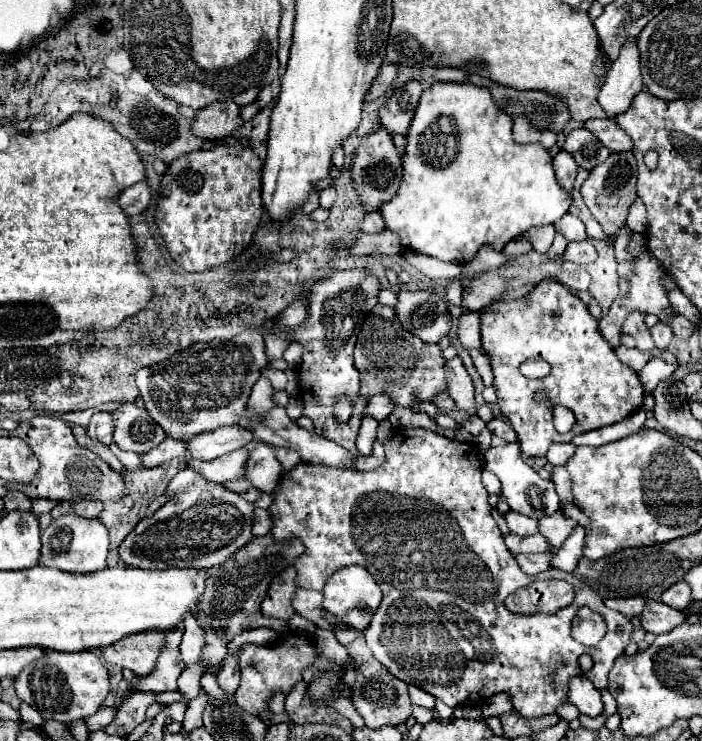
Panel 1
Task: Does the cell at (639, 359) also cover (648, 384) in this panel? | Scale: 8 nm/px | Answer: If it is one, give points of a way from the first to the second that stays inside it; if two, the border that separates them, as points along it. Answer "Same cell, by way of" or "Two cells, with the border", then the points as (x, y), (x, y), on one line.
Two cells, with the border (638, 373), (653, 358), (661, 358), (662, 360), (665, 360), (665, 362), (678, 365)

